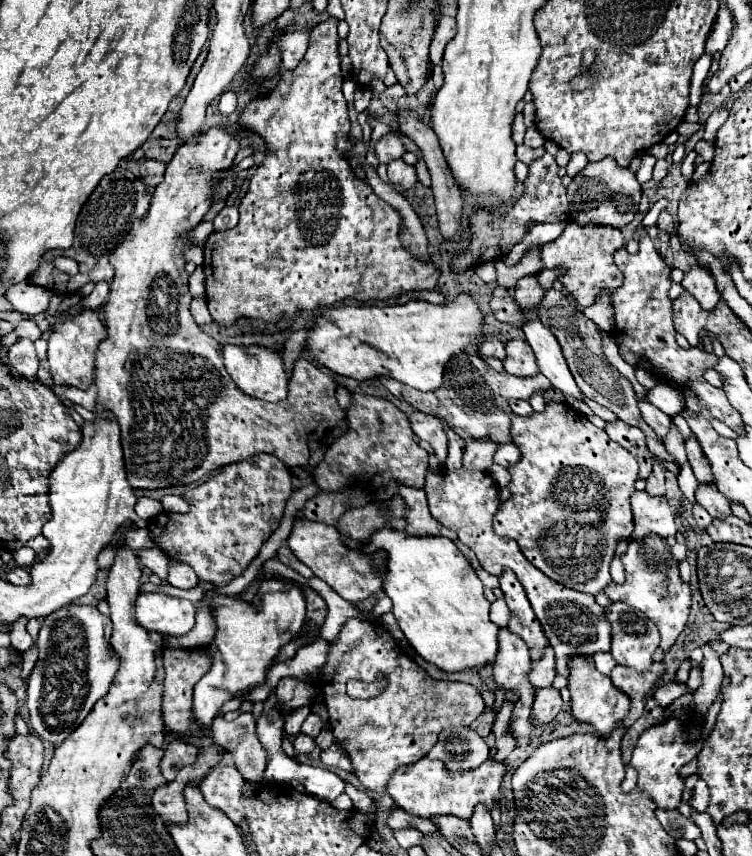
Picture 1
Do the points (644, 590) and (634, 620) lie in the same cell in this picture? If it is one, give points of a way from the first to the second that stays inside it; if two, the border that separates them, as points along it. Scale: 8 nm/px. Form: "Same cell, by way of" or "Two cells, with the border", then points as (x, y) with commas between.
Two cells, with the border (611, 603), (621, 602), (630, 608), (642, 611), (653, 621), (654, 626), (657, 626), (660, 633), (660, 643), (659, 648), (653, 655), (654, 662)

